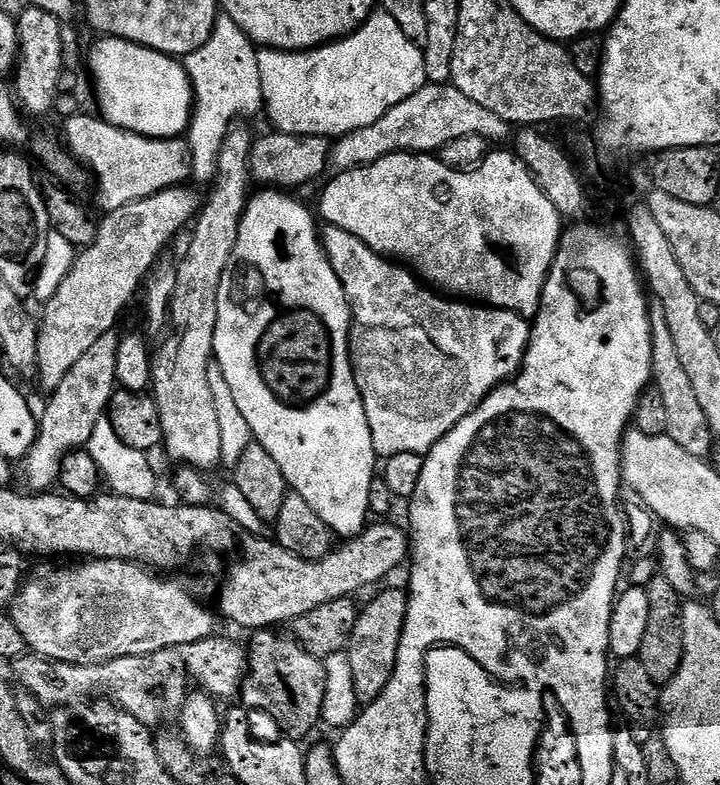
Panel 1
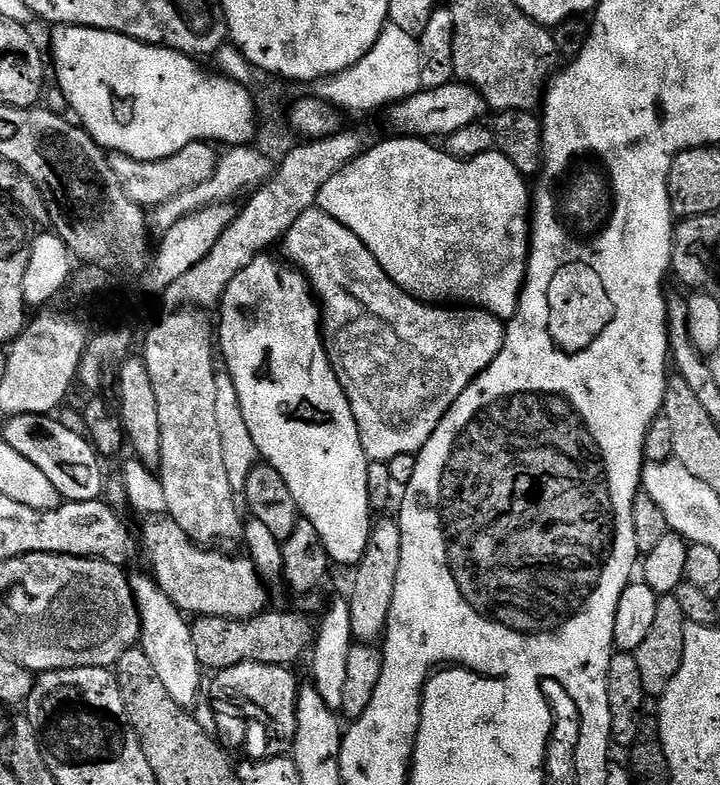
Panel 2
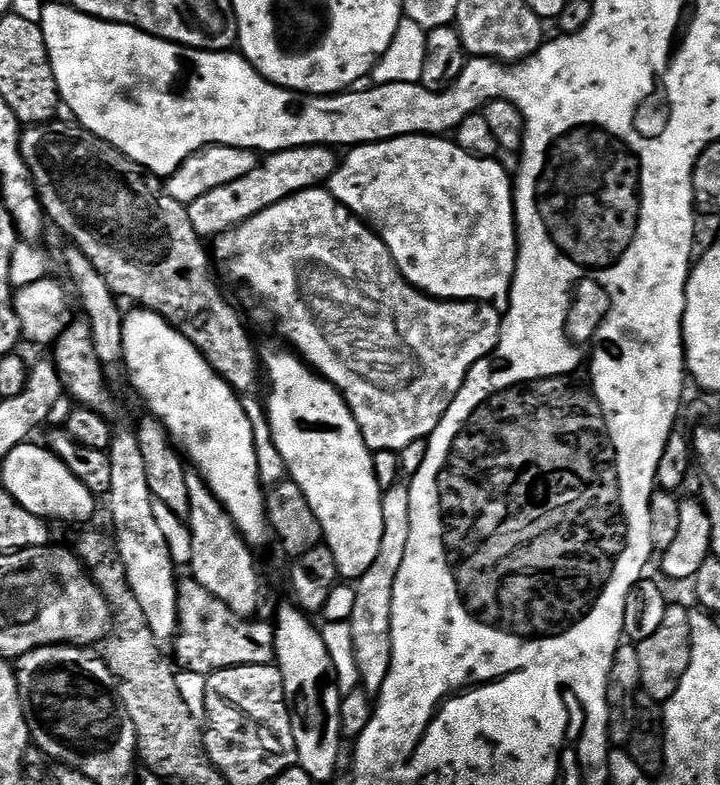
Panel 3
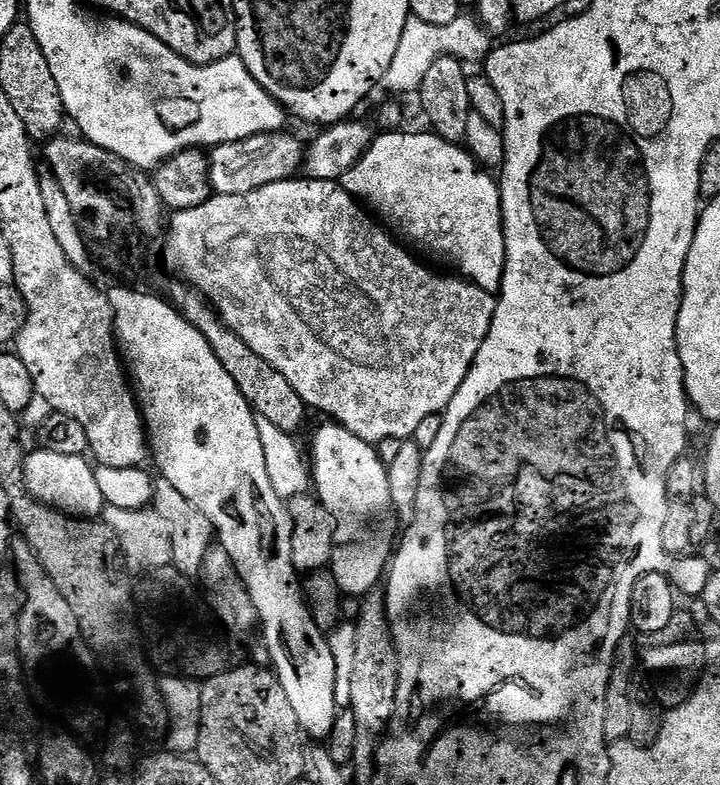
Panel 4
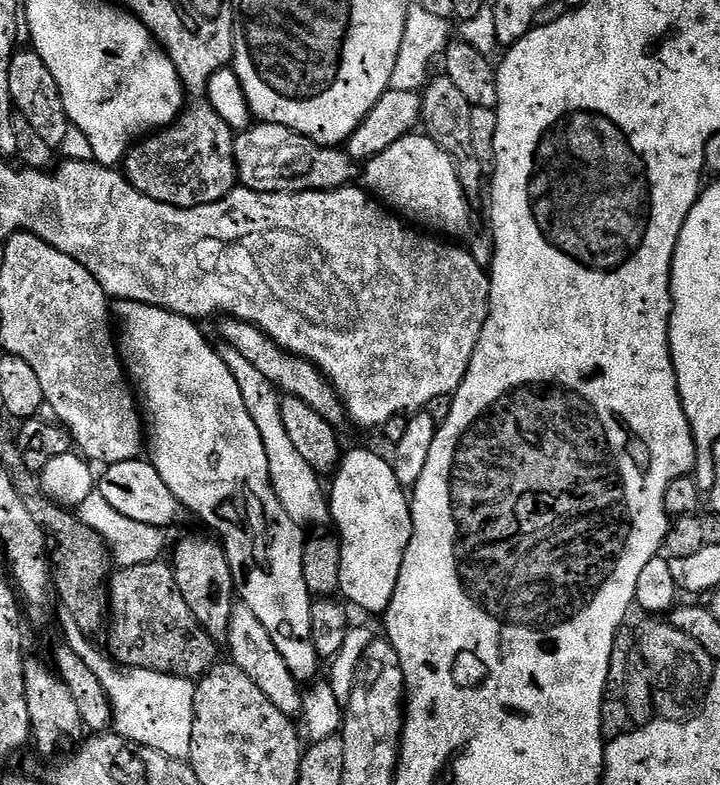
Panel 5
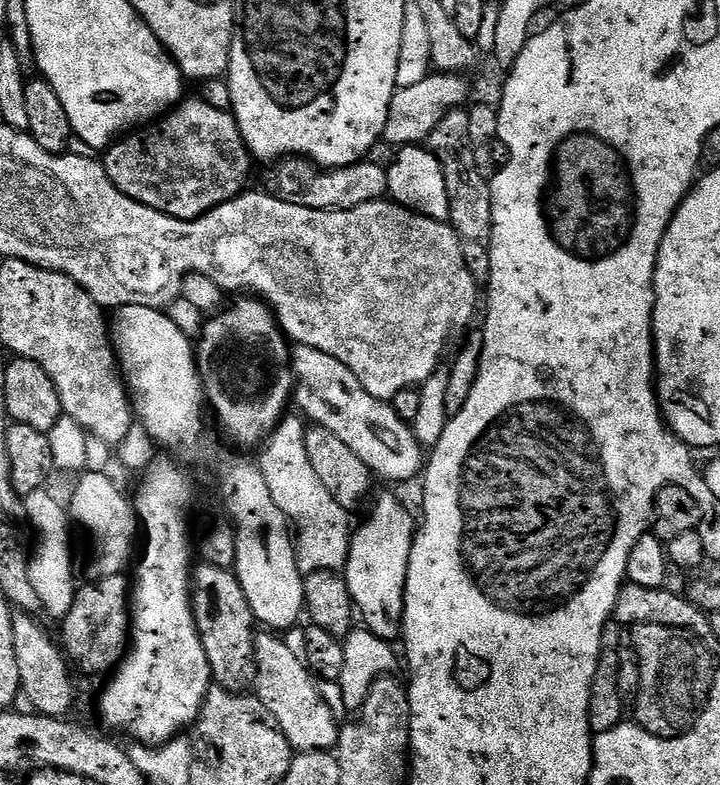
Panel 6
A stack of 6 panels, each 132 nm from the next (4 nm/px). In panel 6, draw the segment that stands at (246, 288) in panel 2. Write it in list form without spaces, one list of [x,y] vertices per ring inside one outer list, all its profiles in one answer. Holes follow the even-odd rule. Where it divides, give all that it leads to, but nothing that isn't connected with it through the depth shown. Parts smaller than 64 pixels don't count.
[[[384,492],[372,504],[368,521],[351,533],[349,556],[342,569],[363,627],[389,642],[401,639],[404,627],[404,587],[410,566],[410,550],[416,539],[418,520],[392,492]]]

